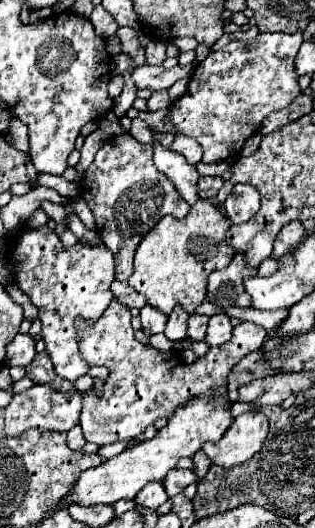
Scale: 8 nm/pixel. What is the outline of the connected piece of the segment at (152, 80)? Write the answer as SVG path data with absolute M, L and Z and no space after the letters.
M139 65L131 71L131 77L135 81L137 89L151 89L151 91L159 91L159 89L169 89L175 81L189 77L193 65L187 67L173 67L173 69L165 69L165 67L151 67L151 65Z

